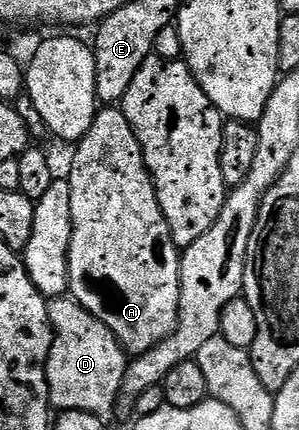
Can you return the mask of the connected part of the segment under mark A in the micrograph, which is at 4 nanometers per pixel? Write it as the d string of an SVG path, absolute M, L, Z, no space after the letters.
M104 107L96 114L90 131L81 141L75 142L76 154L72 157L72 170L66 173L70 183L70 215L72 216L72 238L68 252L68 288L70 297L89 312L94 319L101 320L116 336L118 343L128 355L139 355L158 347L176 329L180 314L180 259L181 250L176 248L170 227L166 223L166 215L162 215L162 207L158 203L156 184L148 173L148 168L142 155L142 147L138 143L138 135L134 135L134 127L130 127L130 119L126 119L123 108Z

